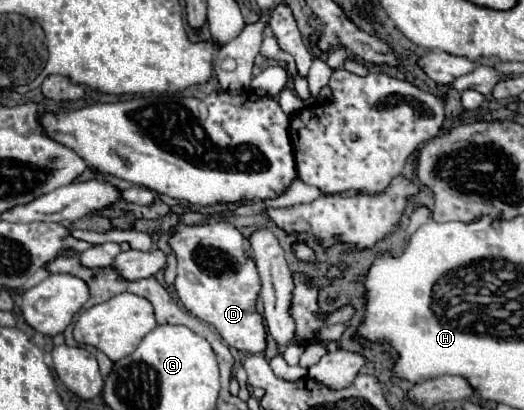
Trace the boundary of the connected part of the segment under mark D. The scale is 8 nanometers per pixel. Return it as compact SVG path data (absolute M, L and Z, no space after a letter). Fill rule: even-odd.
M230 222L178 226L170 238L170 246L178 260L174 286L186 310L214 326L228 346L248 354L262 354L268 338L264 316L256 310L262 282L250 242L242 232Z

